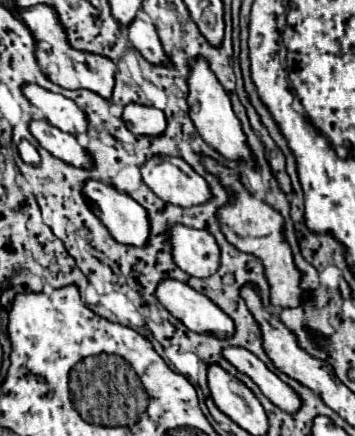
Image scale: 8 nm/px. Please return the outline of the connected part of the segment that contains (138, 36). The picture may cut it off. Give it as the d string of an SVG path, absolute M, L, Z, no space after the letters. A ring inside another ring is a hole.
M133 21L133 25L129 25L129 39L133 43L133 47L153 65L169 65L169 57L163 51L163 45L157 37L155 25L147 23L147 21Z

